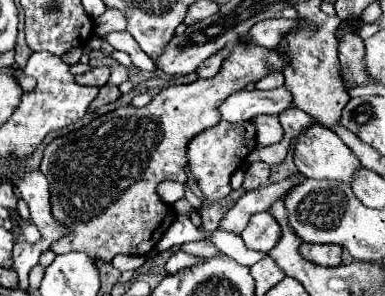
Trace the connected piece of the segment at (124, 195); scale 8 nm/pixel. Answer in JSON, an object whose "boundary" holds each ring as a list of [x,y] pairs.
{"boundary":[[[235,44],[235,48],[231,50],[231,54],[229,54],[229,58],[223,62],[223,66],[221,66],[221,72],[219,74],[215,74],[213,78],[207,78],[207,80],[203,80],[203,78],[199,78],[197,82],[193,82],[193,84],[185,84],[185,86],[169,86],[169,88],[165,88],[163,92],[159,92],[145,108],[135,108],[135,106],[121,106],[121,108],[117,108],[117,110],[113,110],[113,112],[109,112],[109,114],[103,114],[103,116],[99,116],[99,118],[95,118],[91,124],[87,124],[87,126],[83,126],[83,128],[79,128],[79,130],[75,130],[75,132],[69,132],[69,134],[65,134],[65,136],[61,136],[61,138],[55,138],[47,148],[45,148],[45,152],[43,152],[43,160],[41,160],[41,172],[47,176],[47,180],[49,180],[49,184],[51,184],[51,212],[53,212],[53,216],[59,220],[59,222],[63,222],[63,224],[67,224],[69,228],[71,228],[71,232],[67,234],[67,236],[63,236],[61,240],[57,240],[53,246],[51,246],[51,250],[55,250],[57,254],[65,254],[65,252],[85,252],[85,254],[89,254],[93,260],[107,260],[107,262],[111,262],[117,254],[137,254],[137,256],[145,256],[149,250],[153,250],[153,246],[159,242],[159,238],[163,236],[163,232],[169,228],[169,224],[175,220],[175,216],[173,216],[173,212],[171,212],[171,208],[165,204],[165,202],[161,202],[161,198],[157,196],[157,184],[159,182],[163,182],[163,180],[173,180],[173,182],[181,182],[181,184],[185,184],[187,182],[187,174],[185,174],[185,166],[187,166],[187,144],[191,142],[191,138],[193,136],[197,136],[199,132],[203,132],[203,130],[207,130],[207,128],[211,128],[211,126],[215,126],[219,120],[221,120],[221,116],[219,116],[219,104],[227,98],[227,96],[231,96],[231,94],[235,94],[235,92],[239,92],[239,90],[243,90],[243,88],[247,88],[247,84],[255,84],[255,82],[259,82],[263,76],[267,76],[271,70],[283,70],[285,68],[285,60],[281,60],[281,54],[279,54],[279,50],[275,50],[275,48],[259,48],[257,44]]]}

